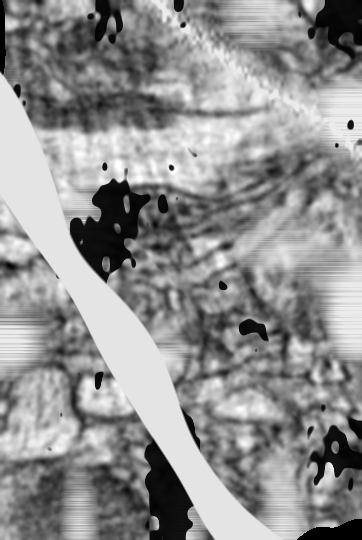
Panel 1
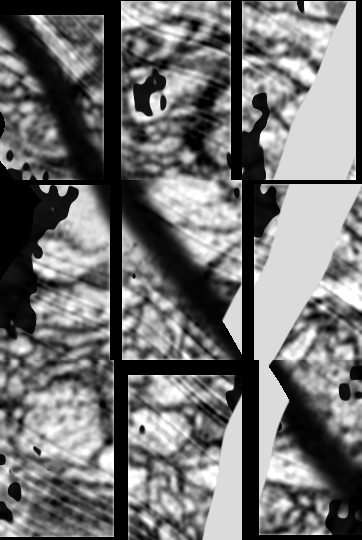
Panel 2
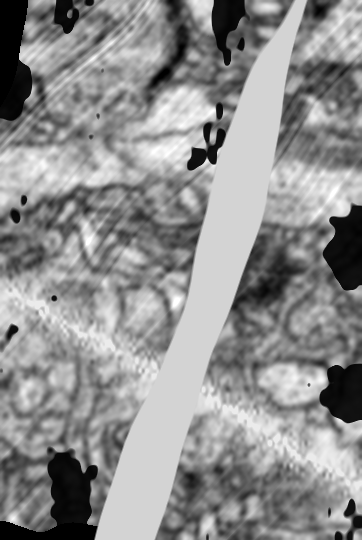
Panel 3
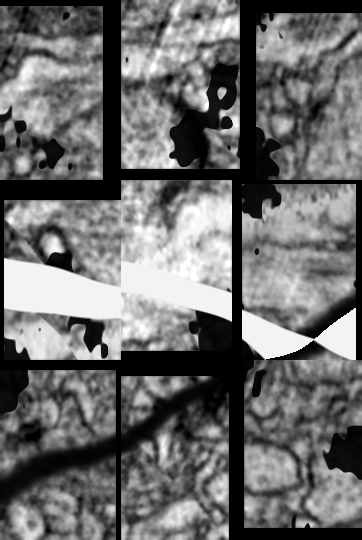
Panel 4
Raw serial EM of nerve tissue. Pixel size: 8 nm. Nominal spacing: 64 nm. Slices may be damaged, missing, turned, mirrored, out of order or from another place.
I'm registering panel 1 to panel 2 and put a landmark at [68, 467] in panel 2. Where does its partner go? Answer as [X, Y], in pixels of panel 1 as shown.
[50, 463]

